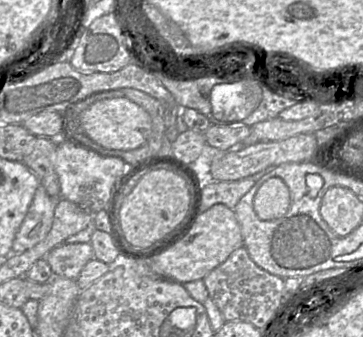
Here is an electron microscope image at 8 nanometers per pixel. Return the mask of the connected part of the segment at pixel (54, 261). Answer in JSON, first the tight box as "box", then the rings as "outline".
{"box":[44,243,94,280],"outline":[[[62,243],[53,248],[44,259],[54,277],[76,280],[83,267],[94,258],[91,243]]]}

